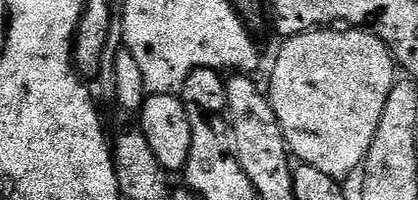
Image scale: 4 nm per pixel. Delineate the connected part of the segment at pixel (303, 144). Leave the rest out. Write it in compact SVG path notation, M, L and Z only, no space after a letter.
M317 28L286 39L267 87L267 95L277 113L288 151L304 166L318 168L325 176L347 180L367 161L367 153L377 136L385 104L396 89L397 67L389 48L366 28Z

